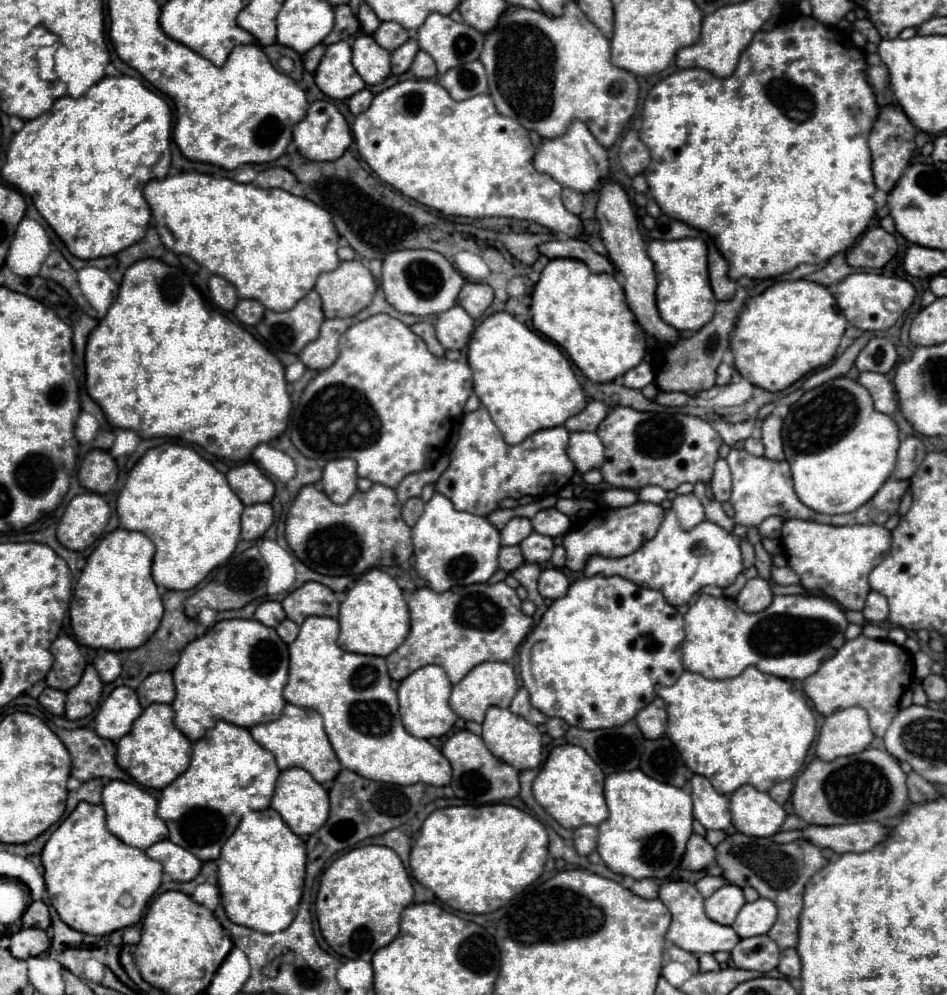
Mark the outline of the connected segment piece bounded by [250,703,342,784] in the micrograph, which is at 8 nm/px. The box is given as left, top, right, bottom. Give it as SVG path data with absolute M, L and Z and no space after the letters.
M286 703L286 708L282 712L282 716L274 722L268 724L256 724L254 728L250 728L250 734L254 736L254 740L264 746L266 750L270 750L278 762L280 770L286 770L290 766L302 766L304 770L308 770L312 774L312 778L316 782L332 782L342 764L338 762L332 744L324 732L324 724L322 724L322 716L316 710L310 708L300 708L294 704Z

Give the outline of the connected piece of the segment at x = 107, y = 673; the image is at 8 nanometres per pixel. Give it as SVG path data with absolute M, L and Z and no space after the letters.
M110 650L100 652L96 656L96 660L94 660L94 666L96 666L96 670L98 670L98 674L100 674L100 678L104 682L116 680L120 676L120 672L122 672L122 660L118 658L116 652L110 652Z

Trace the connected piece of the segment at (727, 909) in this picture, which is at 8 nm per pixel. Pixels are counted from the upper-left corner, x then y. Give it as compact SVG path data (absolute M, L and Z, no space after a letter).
M728 884L720 890L716 890L710 898L706 898L706 916L718 924L730 926L734 918L738 916L740 908L746 904L742 888Z

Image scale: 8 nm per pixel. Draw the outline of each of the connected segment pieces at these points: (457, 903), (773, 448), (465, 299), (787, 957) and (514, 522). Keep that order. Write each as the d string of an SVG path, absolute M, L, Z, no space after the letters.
M484 804L484 806L448 806L434 810L410 852L411 876L422 886L430 888L436 898L453 911L468 914L486 914L506 906L516 894L540 878L548 854L546 828L530 814L508 804Z
M778 416L764 418L764 424L762 424L762 442L764 442L764 448L766 448L764 456L770 458L770 460L784 460L780 428L782 428L782 418L778 418Z
M466 282L460 290L458 296L458 304L472 316L472 318L480 318L486 308L492 304L494 300L494 290L488 284L480 284L480 282Z
M786 948L786 950L782 952L778 970L780 970L786 978L798 978L798 976L800 976L802 964L800 964L800 958L798 958L798 954L796 954L796 948Z
M512 518L506 528L500 532L500 540L502 546L514 546L520 544L526 536L530 536L532 532L532 524L528 518Z

